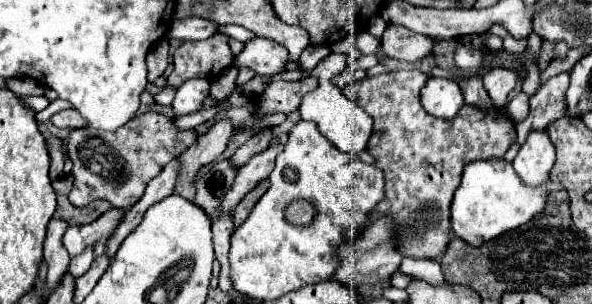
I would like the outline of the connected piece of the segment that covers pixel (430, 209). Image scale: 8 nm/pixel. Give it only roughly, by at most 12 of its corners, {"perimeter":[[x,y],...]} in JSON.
{"perimeter":[[421,71],[353,81],[373,119],[367,151],[385,175],[395,245],[439,259],[465,165],[503,157],[515,125],[463,105],[421,107]]}

